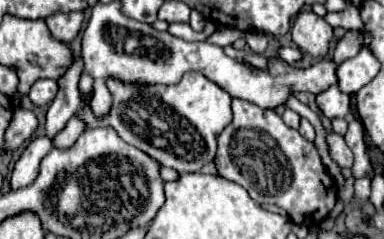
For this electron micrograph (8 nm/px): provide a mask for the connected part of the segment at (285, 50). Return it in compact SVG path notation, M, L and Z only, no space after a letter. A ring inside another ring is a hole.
M281 47L278 50L278 55L288 64L293 64L297 61L302 60L303 58L303 54L298 48L291 48L291 47Z

